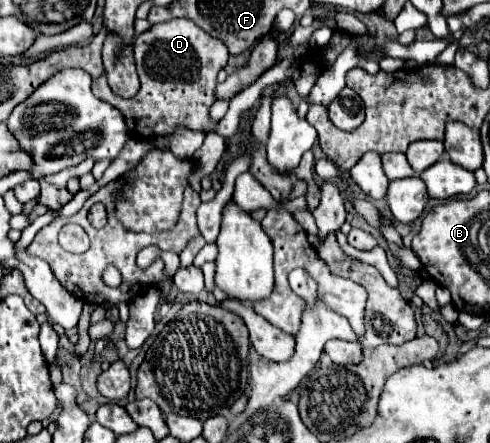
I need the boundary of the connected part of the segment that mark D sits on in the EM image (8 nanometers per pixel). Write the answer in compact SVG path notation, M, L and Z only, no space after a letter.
M175 18L155 24L135 38L135 64L141 88L133 98L117 96L107 82L105 71L93 81L93 94L123 112L133 138L153 138L173 132L177 126L213 132L219 122L211 120L209 110L215 102L217 72L225 68L227 58L229 50L219 38L213 38L187 18Z

